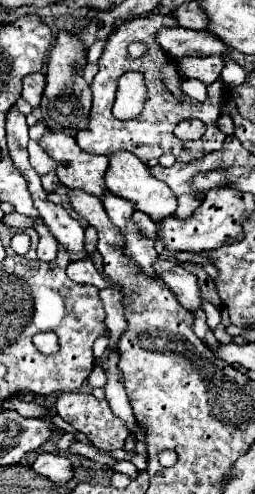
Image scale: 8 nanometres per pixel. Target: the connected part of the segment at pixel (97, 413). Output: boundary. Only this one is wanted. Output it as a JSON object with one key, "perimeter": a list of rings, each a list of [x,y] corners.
{"perimeter":[[[62,393],[56,399],[56,413],[66,423],[70,423],[74,429],[86,433],[88,439],[100,449],[106,449],[106,451],[120,449],[124,445],[126,437],[128,437],[128,429],[126,429],[124,421],[114,417],[114,413],[110,411],[110,407],[108,407],[108,403],[104,399],[96,399],[90,393]]]}

